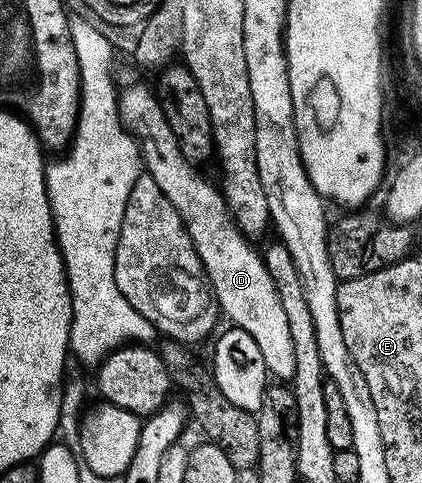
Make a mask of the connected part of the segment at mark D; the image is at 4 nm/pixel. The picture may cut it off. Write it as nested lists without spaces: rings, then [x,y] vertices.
[[[128,85],[125,89],[123,86],[118,96],[120,121],[136,140],[147,176],[158,183],[158,191],[162,191],[174,211],[178,211],[202,263],[203,276],[211,288],[219,312],[223,316],[225,313],[233,326],[250,333],[262,351],[265,367],[277,382],[291,382],[294,375],[294,343],[290,340],[290,322],[286,320],[282,299],[278,299],[274,279],[270,279],[270,271],[266,271],[261,250],[252,246],[255,244],[244,236],[233,221],[223,192],[217,186],[215,189],[200,174],[203,172],[197,166],[186,163],[182,147],[178,147],[178,139],[174,139],[174,131],[170,131],[170,123],[166,123],[160,98],[149,86],[148,89],[144,85]]]

